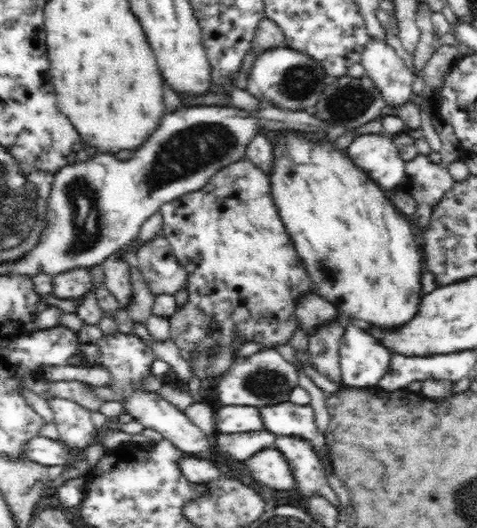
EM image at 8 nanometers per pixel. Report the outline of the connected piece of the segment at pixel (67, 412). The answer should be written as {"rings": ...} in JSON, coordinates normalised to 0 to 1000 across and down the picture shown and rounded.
{"rings":[[[134,754],[103,758],[103,769],[115,782],[111,801],[124,816],[124,835],[132,841],[174,852],[208,826],[208,816],[195,807],[189,777]]]}

